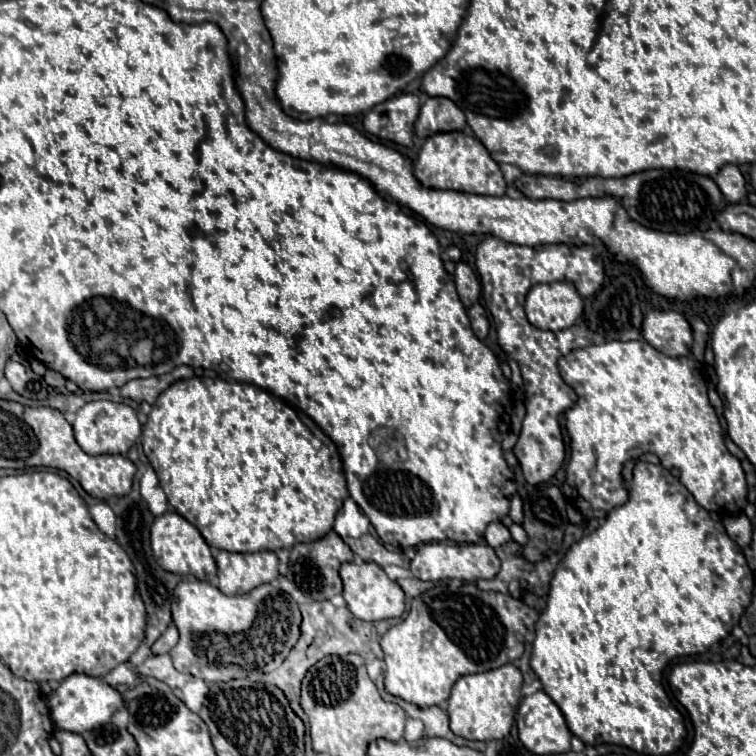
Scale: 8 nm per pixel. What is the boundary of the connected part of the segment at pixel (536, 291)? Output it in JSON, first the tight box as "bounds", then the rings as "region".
{"bounds":[525,283,583,331],"region":[[[569,283],[533,285],[527,293],[525,313],[533,327],[561,331],[573,327],[583,315],[583,299],[579,307],[579,293]]]}

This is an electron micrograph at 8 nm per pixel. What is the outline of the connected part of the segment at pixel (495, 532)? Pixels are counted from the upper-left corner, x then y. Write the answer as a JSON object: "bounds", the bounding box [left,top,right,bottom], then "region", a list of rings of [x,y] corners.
{"bounds":[485,523,511,547],"region":[[[489,523],[489,525],[487,525],[485,541],[487,541],[491,547],[499,547],[499,545],[507,543],[509,539],[511,539],[511,533],[509,533],[509,529],[507,529],[503,523]]]}

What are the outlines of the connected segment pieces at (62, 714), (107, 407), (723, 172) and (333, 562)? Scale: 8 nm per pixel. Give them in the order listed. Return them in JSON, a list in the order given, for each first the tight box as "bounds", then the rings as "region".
[{"bounds":[47,673,123,733],"region":[[[73,673],[67,679],[63,679],[61,685],[47,699],[51,707],[51,721],[59,731],[69,731],[69,733],[83,733],[95,729],[97,725],[109,723],[117,707],[123,705],[121,695],[111,685],[105,685],[101,679],[83,673],[81,675]]]},{"bounds":[73,401,141,455],"region":[[[91,401],[77,411],[77,417],[73,421],[73,431],[77,443],[89,455],[125,455],[137,443],[141,435],[141,423],[137,419],[137,413],[125,403]]]},{"bounds":[715,165,745,203],"region":[[[723,165],[715,177],[719,189],[725,193],[725,197],[733,203],[745,197],[745,179],[737,165]]]},{"bounds":[287,531,353,601],"region":[[[329,531],[323,539],[313,541],[313,543],[301,543],[295,545],[291,549],[291,557],[289,557],[289,571],[287,571],[287,579],[291,583],[295,583],[305,595],[309,595],[311,599],[317,601],[325,601],[337,593],[341,593],[343,585],[339,579],[339,565],[345,561],[353,561],[353,551],[343,543],[343,539]]]}]

